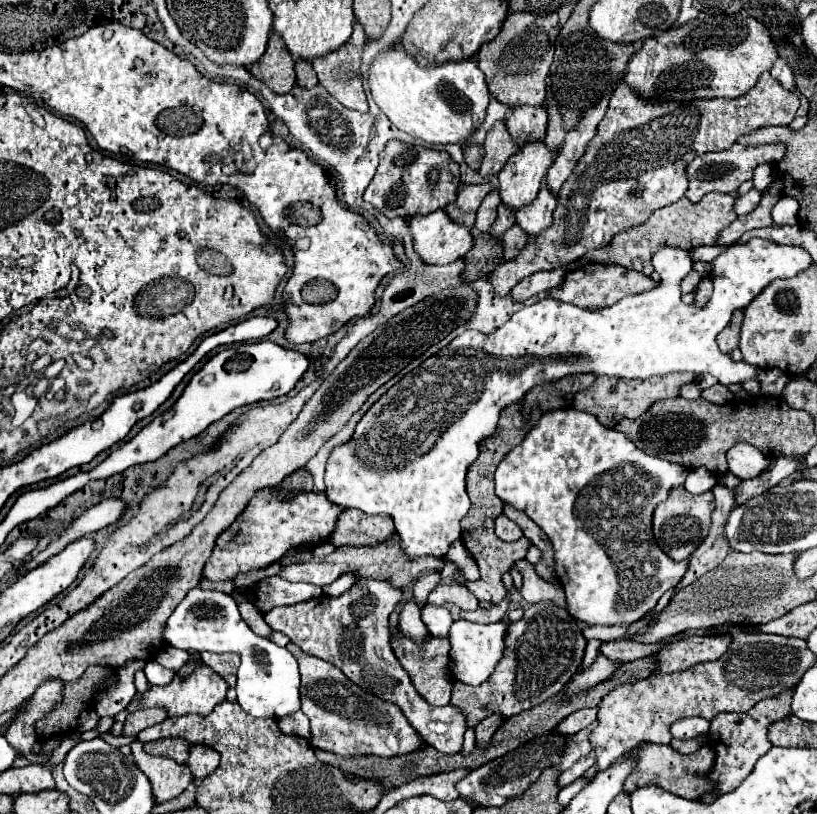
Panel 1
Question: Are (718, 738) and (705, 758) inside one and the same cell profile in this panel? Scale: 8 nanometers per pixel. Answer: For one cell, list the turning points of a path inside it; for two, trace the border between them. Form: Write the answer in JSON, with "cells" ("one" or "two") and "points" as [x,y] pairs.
{"cells":"two","points":[[708,745],[712,746],[713,750],[717,753],[717,759],[713,766],[714,770],[711,770],[710,775],[710,779],[715,783],[716,793]]}

